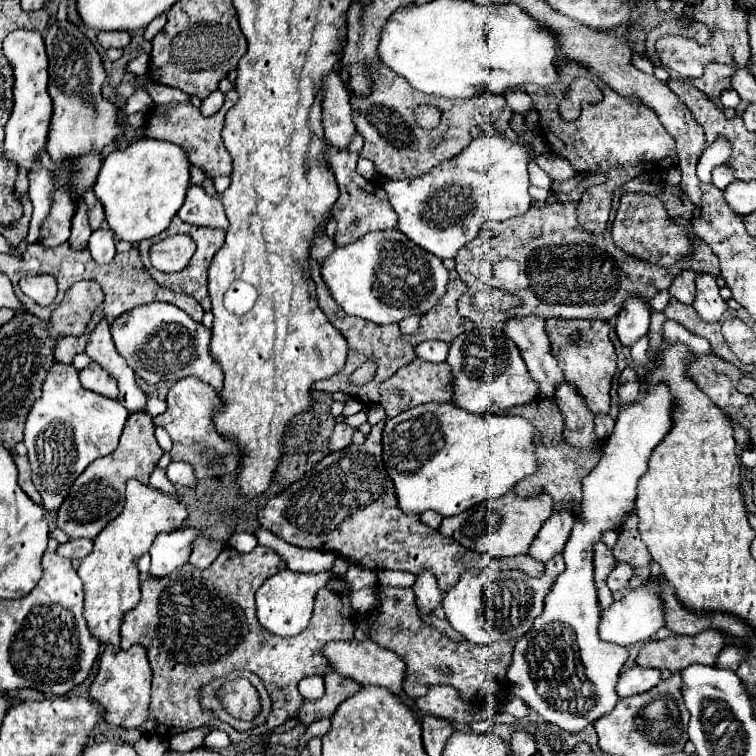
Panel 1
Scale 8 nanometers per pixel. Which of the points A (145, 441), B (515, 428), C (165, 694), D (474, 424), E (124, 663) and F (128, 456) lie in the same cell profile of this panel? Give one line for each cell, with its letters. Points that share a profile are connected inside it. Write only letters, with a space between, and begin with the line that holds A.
A F
B D
C
E

